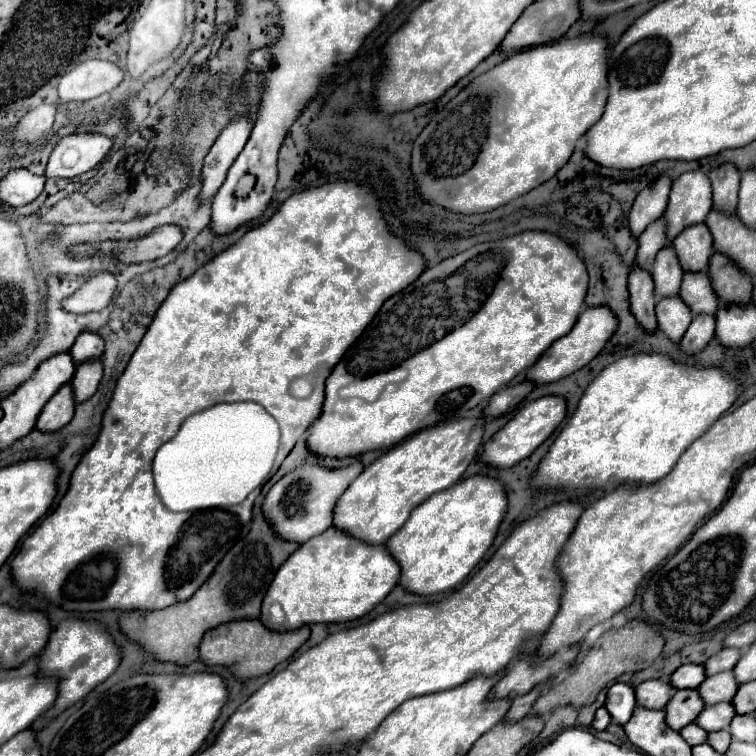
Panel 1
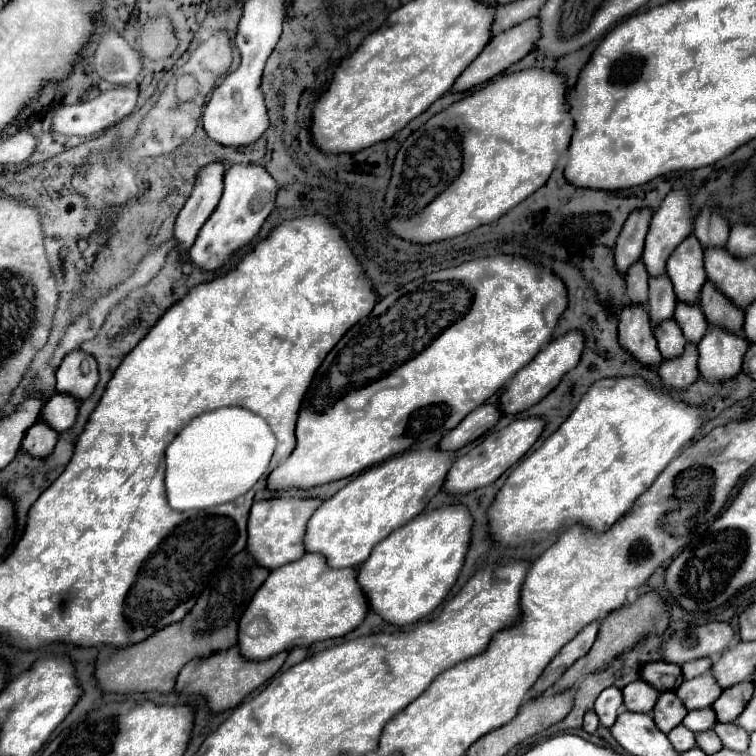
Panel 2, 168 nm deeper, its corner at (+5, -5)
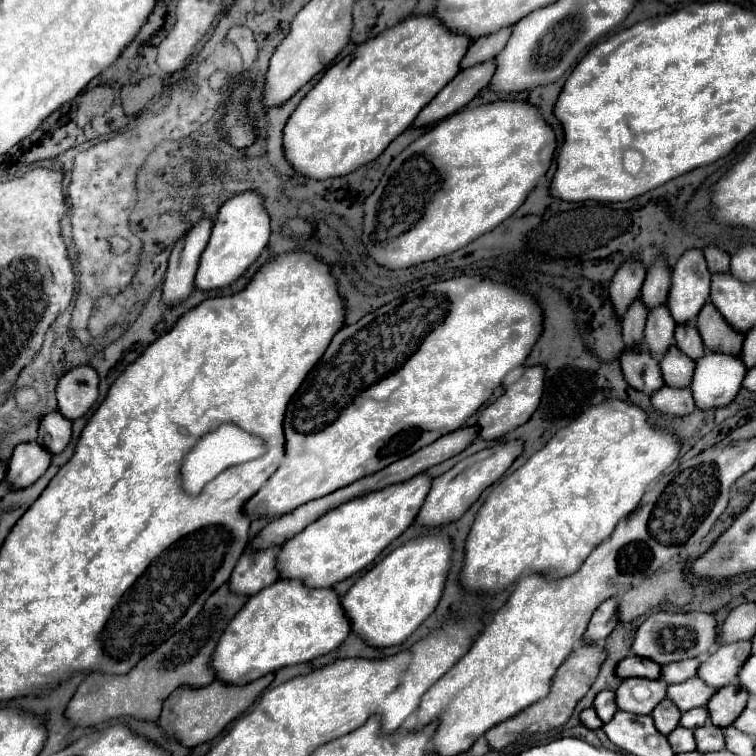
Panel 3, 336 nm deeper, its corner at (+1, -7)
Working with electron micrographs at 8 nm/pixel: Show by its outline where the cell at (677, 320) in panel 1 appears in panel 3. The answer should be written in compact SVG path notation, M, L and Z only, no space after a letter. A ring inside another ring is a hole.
M671 345L667 349L667 353L661 357L659 365L661 365L661 373L663 373L663 379L667 385L687 387L691 383L695 361L691 357L683 355L683 351L679 351L677 345Z

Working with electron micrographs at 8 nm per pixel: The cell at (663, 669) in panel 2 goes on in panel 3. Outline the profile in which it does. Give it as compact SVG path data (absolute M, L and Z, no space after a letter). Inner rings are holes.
M631 655L619 663L617 675L623 679L627 679L627 677L661 679L661 665L651 661L651 659L639 659L637 655Z

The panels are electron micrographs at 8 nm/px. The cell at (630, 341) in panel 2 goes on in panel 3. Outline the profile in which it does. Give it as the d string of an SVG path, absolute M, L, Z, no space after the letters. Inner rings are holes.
M645 347L625 349L621 355L621 369L627 383L639 391L653 393L665 385L657 357L653 357Z

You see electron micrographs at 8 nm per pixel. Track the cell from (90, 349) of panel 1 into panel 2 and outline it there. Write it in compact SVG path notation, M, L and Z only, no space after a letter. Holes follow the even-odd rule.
M79 351L69 353L57 369L57 393L67 393L77 401L87 399L99 381L97 361Z

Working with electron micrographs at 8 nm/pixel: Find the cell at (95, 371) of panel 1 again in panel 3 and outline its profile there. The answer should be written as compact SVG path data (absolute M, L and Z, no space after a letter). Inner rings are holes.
M51 411L41 419L37 441L43 443L53 455L57 455L67 447L71 439L71 425L73 423L67 417L59 415L59 411Z

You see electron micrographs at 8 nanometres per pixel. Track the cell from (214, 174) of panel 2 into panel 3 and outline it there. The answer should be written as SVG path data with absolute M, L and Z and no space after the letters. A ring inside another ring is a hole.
M201 219L199 223L195 223L195 227L191 227L191 231L187 231L187 235L183 235L183 239L179 239L179 243L175 243L163 283L163 301L167 305L187 299L193 291L195 271L209 235L211 219Z

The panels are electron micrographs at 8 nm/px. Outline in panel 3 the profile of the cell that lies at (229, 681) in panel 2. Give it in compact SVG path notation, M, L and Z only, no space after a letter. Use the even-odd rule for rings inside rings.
M267 673L261 679L255 679L255 681L247 683L247 685L231 685L231 683L225 683L221 679L215 679L207 687L197 687L197 689L183 685L183 687L175 689L167 697L167 701L163 705L163 713L159 717L161 727L169 735L177 737L187 747L201 745L201 743L217 737L227 723L231 723L249 705L253 705L253 701L257 699L257 695L273 681L273 677L275 677L275 673Z

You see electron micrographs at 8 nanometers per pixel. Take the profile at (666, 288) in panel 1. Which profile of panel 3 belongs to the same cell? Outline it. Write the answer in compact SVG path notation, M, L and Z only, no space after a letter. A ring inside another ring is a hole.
M663 303L659 307L653 307L653 311L649 311L643 345L651 351L651 355L661 357L669 349L669 345L675 341L673 339L675 325L677 323L671 317L671 311L669 311L667 303Z

